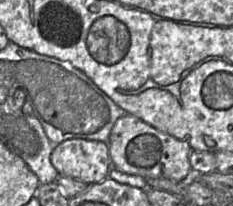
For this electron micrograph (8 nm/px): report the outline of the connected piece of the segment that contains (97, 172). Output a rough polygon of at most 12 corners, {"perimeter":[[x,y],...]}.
{"perimeter":[[69,139],[51,163],[59,177],[93,185],[112,169],[109,144]]}

